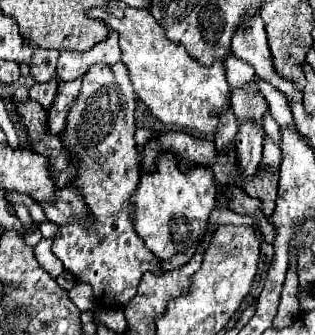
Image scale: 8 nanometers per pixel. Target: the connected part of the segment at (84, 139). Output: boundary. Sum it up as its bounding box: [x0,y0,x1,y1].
[53,62,161,306]

